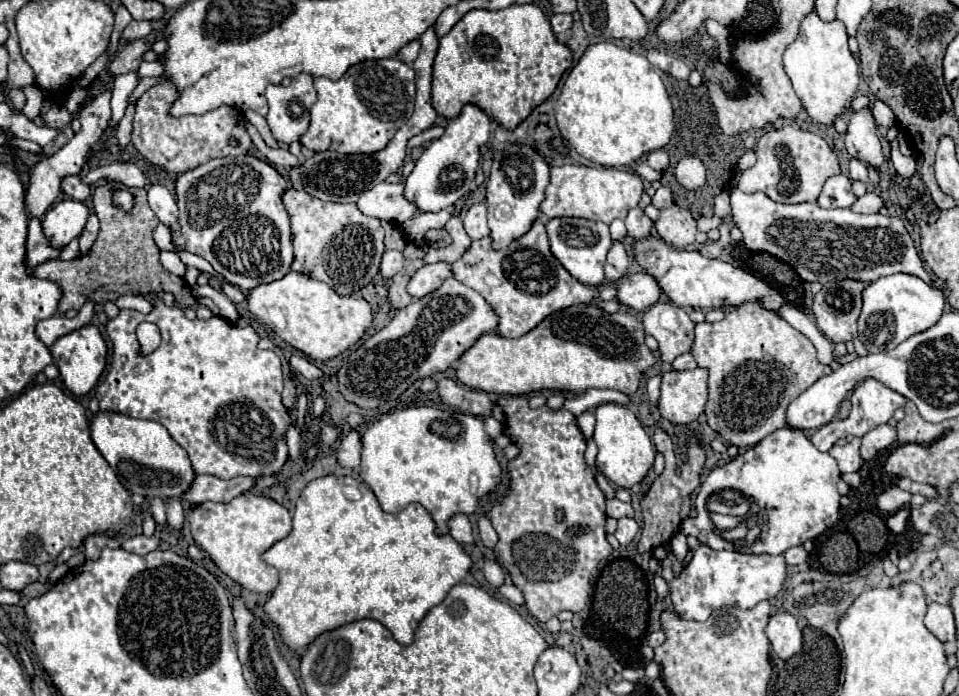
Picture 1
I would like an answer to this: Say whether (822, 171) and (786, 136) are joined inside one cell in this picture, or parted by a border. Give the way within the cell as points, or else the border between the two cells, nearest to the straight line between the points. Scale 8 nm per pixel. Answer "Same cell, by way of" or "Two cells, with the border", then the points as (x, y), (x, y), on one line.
Same cell, by way of (805, 144)

